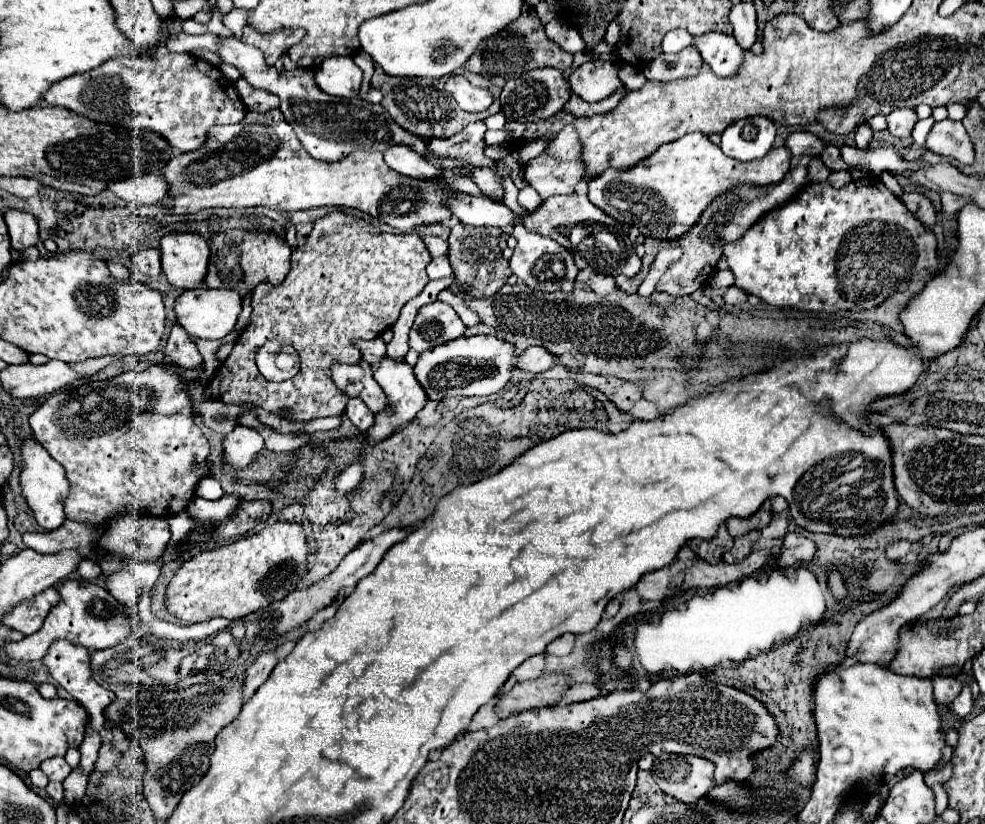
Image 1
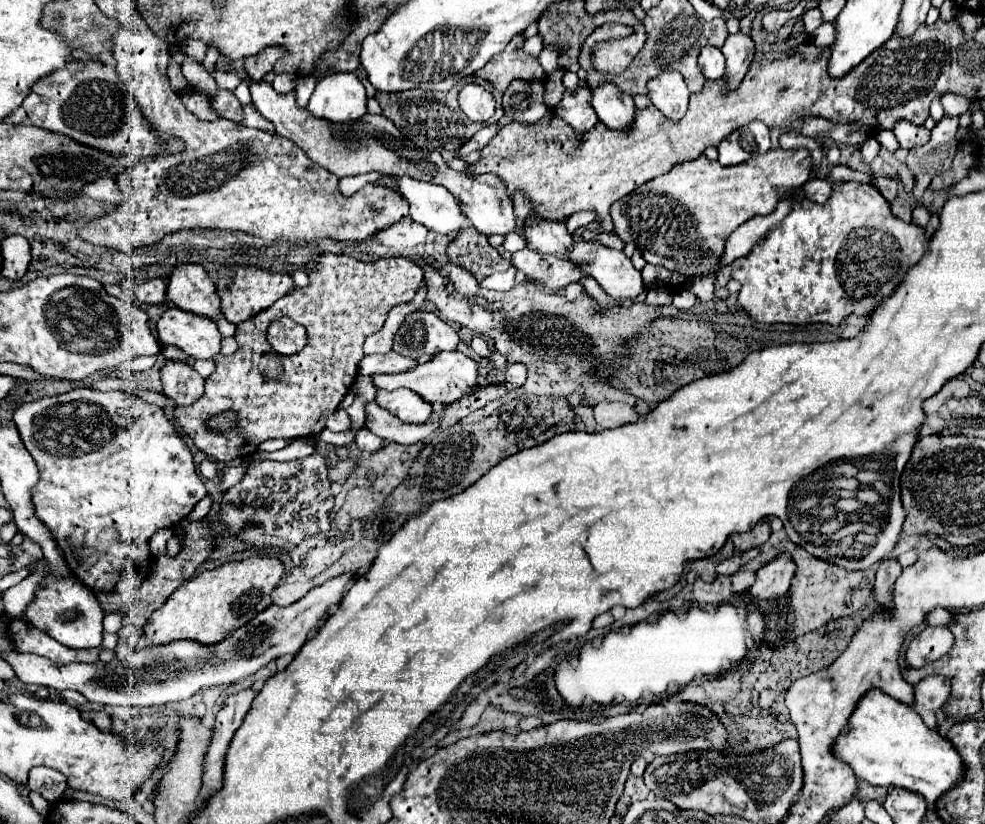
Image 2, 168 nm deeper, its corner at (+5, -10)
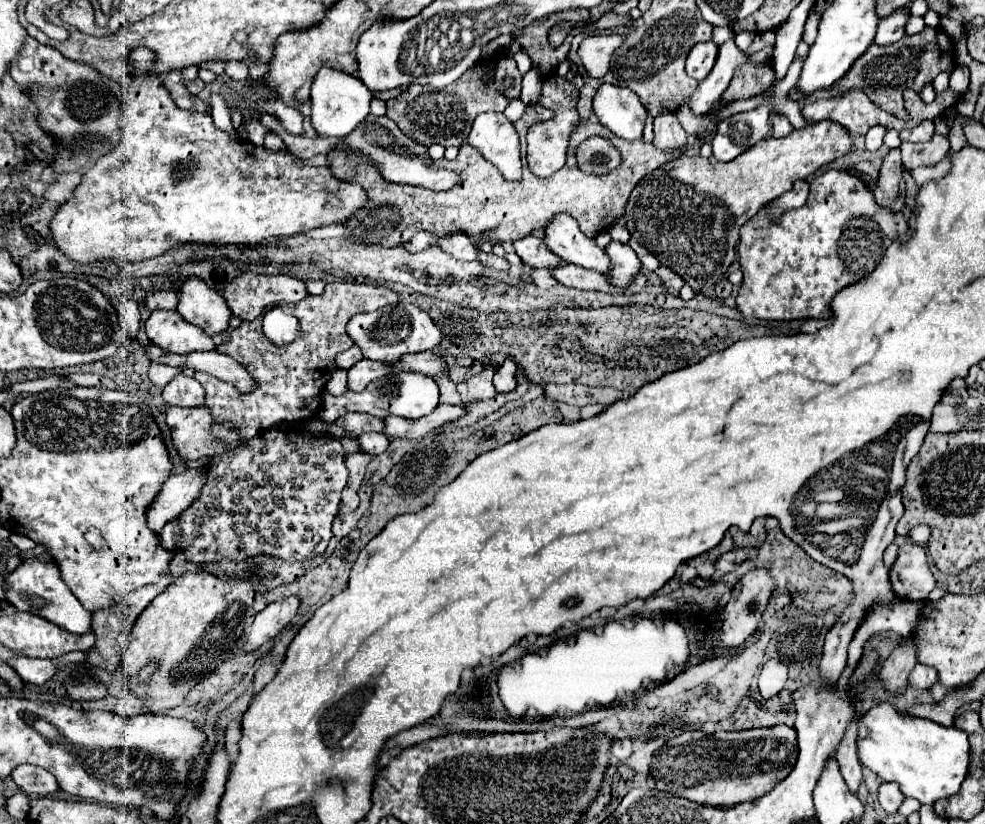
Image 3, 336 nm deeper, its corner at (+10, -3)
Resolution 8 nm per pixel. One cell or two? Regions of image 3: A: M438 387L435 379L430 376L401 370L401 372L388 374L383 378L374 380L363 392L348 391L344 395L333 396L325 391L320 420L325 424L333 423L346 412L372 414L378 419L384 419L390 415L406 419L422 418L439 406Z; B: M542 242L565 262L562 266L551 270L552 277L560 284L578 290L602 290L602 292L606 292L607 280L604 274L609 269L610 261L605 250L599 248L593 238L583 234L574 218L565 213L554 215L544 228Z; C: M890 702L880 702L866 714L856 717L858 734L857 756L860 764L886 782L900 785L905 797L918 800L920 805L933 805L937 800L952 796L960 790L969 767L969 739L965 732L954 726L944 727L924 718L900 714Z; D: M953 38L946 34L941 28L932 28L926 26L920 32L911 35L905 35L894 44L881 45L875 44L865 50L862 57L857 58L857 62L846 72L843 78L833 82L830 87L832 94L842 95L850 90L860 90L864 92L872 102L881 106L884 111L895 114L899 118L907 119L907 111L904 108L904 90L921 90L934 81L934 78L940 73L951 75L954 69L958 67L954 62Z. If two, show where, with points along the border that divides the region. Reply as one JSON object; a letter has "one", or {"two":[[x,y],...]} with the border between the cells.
{"A":"one","B":{"two":[[565,263],[581,265],[603,275]]},"C":"one","D":"one"}

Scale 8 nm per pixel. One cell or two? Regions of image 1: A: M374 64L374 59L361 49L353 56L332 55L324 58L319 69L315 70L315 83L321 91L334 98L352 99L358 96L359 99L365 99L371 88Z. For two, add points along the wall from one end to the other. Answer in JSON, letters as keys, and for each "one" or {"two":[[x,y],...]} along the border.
{"A":{"two":[[352,56],[353,61],[362,71],[358,95]]}}

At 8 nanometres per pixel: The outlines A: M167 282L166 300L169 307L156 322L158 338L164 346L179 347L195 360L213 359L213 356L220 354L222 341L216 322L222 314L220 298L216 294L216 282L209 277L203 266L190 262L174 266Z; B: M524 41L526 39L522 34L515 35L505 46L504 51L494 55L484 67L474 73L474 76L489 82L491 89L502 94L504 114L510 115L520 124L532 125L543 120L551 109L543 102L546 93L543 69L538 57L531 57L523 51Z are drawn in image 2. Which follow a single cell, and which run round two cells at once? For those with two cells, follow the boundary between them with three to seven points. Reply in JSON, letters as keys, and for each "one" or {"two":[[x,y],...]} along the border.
{"A":{"two":[[169,305],[171,304],[182,310],[187,310],[200,316],[207,316],[215,320]]},"B":{"two":[[543,81],[538,79],[515,79],[501,93]]}}

